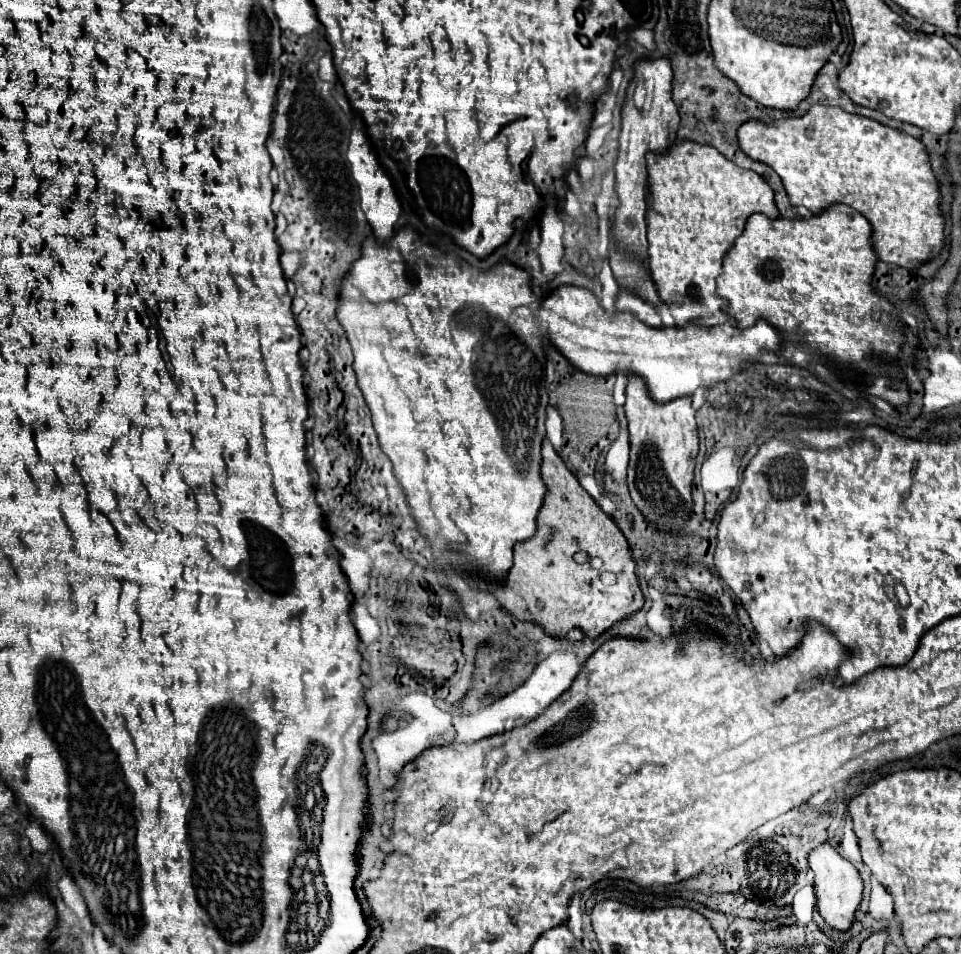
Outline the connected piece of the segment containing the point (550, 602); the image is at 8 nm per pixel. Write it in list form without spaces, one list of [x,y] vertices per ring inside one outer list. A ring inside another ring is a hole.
[[[548,439],[542,443],[540,471],[548,491],[536,519],[536,535],[514,545],[514,565],[506,577],[494,581],[474,571],[472,581],[478,589],[492,593],[508,613],[522,621],[540,623],[550,635],[564,637],[572,627],[580,627],[588,637],[598,637],[644,605],[628,539],[594,505]],[[576,551],[588,551],[590,561],[576,563]],[[594,559],[606,559],[606,565],[594,565]]]

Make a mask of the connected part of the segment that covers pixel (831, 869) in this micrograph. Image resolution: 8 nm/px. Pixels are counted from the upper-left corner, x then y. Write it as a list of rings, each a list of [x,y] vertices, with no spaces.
[[[822,843],[816,849],[810,851],[808,855],[810,869],[814,871],[814,889],[816,889],[816,899],[818,899],[818,911],[828,923],[828,927],[838,929],[838,931],[848,931],[858,903],[862,901],[862,879],[858,869],[846,861],[830,843]]]

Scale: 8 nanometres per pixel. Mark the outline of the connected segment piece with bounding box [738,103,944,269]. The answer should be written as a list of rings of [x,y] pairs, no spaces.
[[[816,103],[802,117],[786,117],[770,123],[742,123],[738,127],[738,143],[748,157],[770,165],[780,175],[794,207],[804,205],[810,213],[820,213],[832,203],[846,203],[862,213],[872,225],[872,247],[878,259],[916,269],[940,253],[944,245],[944,219],[938,203],[938,183],[932,175],[926,147],[912,135],[886,127],[874,119],[846,113],[840,107]]]

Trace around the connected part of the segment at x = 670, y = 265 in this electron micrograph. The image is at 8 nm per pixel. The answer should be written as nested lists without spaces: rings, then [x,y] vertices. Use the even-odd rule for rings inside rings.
[[[676,141],[670,149],[662,153],[648,153],[648,267],[660,299],[668,305],[672,317],[678,323],[690,319],[700,319],[702,325],[716,323],[736,323],[722,309],[726,301],[716,297],[716,277],[722,273],[722,257],[732,247],[736,237],[744,231],[746,219],[752,213],[764,213],[766,217],[778,217],[774,205],[774,193],[770,185],[754,171],[744,171],[724,155],[720,155],[710,145],[700,145],[694,141]]]

